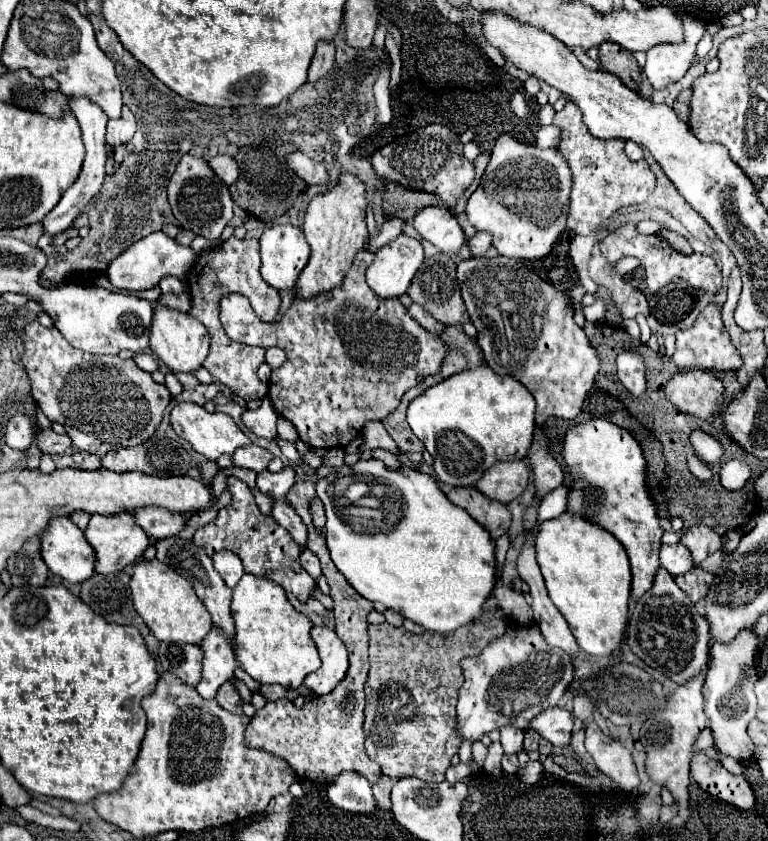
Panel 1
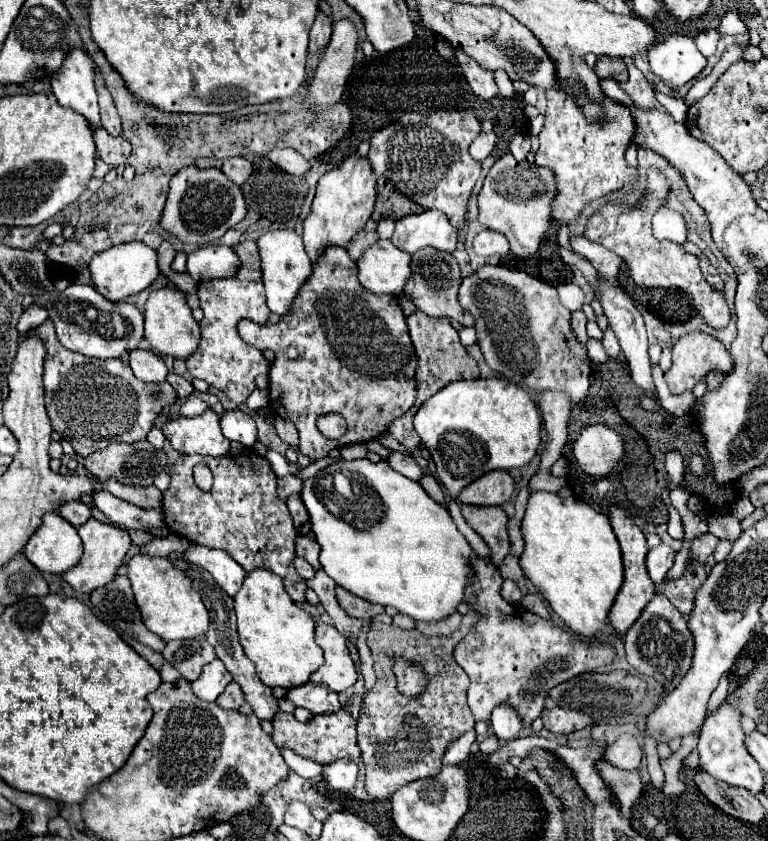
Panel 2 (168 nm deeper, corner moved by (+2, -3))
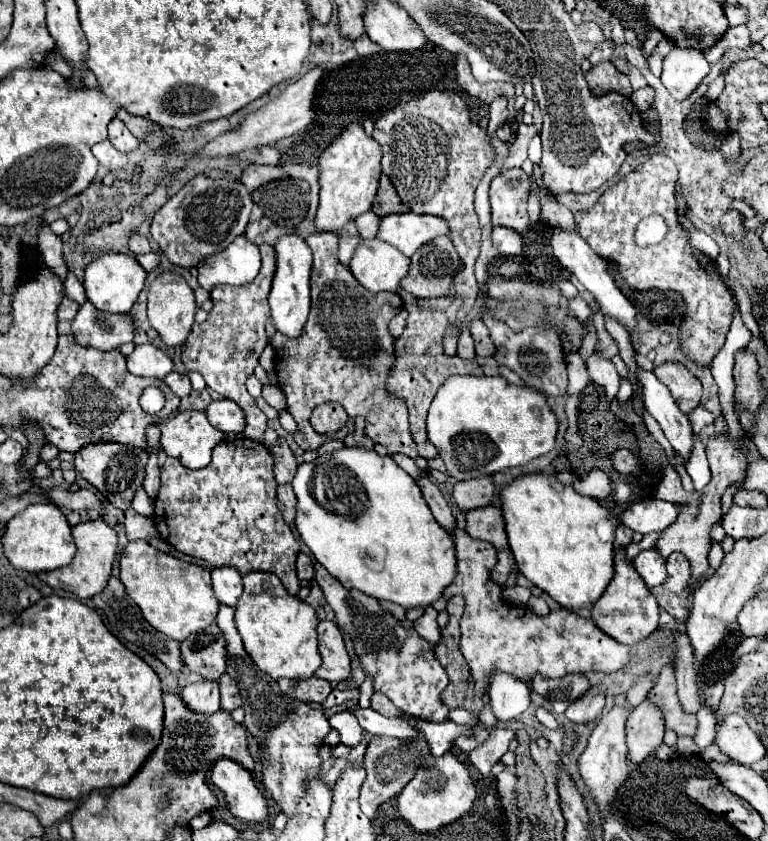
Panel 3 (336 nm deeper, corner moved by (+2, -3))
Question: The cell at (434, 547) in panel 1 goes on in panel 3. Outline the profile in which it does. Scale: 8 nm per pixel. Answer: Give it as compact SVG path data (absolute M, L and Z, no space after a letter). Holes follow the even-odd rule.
M340 449L332 455L320 455L316 461L312 463L302 463L298 465L298 473L292 481L292 487L294 487L294 493L296 493L296 499L298 499L298 505L296 505L296 529L302 537L302 541L308 545L308 549L312 551L312 555L316 557L316 561L320 565L324 565L334 577L340 579L340 583L348 589L358 589L370 597L378 597L384 599L384 601L390 601L390 603L396 603L396 605L402 605L406 609L414 609L414 607L430 607L434 601L438 601L444 593L446 587L450 587L454 583L454 577L456 577L456 547L454 547L454 537L450 535L450 531L446 527L442 527L430 507L426 505L426 501L422 499L420 495L420 489L416 485L416 481L404 471L400 469L388 455L380 457L376 451L364 451L364 449Z

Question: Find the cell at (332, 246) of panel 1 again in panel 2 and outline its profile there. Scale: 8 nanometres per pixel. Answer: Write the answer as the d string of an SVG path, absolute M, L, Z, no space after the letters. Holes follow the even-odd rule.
M354 151L336 169L324 173L320 177L320 181L318 181L316 197L314 197L314 203L312 203L312 211L304 219L304 247L306 247L308 257L312 261L316 261L320 257L320 253L324 251L324 247L328 247L328 245L344 247L356 235L356 231L362 231L364 223L370 219L370 215L374 211L374 201L376 201L376 179L374 179L374 173L372 173L370 159L362 157L358 151Z

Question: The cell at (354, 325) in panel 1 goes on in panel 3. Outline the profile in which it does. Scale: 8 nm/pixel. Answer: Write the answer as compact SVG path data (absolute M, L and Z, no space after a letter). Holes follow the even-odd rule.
M312 233L310 237L306 237L306 243L310 245L310 249L314 253L312 277L310 277L312 309L310 309L308 325L304 325L304 333L296 339L284 337L280 331L276 331L268 341L276 351L276 377L278 377L278 387L286 395L286 411L298 423L298 431L294 433L294 441L304 451L316 451L324 441L330 441L330 439L342 441L346 435L354 433L354 419L364 417L364 421L366 421L364 435L366 437L370 437L378 445L384 445L388 449L388 453L404 453L404 455L410 455L414 459L418 453L416 453L416 443L412 441L410 429L408 429L408 407L404 401L400 401L400 397L396 397L394 393L390 393L386 389L388 373L392 371L392 365L396 363L396 355L394 355L396 337L392 337L388 323L392 317L396 317L402 311L404 303L402 303L398 293L376 293L376 295L368 293L356 281L356 277L350 273L350 269L340 265L338 257L336 257L338 235ZM328 401L340 403L346 409L348 423L332 435L316 435L314 437L314 429L310 425L310 413L316 405L328 403Z

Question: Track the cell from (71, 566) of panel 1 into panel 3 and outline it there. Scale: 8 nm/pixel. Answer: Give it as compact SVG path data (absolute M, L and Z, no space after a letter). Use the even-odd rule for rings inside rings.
M30 505L22 513L14 515L6 523L6 531L2 539L4 539L4 553L8 561L16 569L24 569L32 573L54 571L54 569L66 567L76 555L72 527L68 525L64 513L54 505Z

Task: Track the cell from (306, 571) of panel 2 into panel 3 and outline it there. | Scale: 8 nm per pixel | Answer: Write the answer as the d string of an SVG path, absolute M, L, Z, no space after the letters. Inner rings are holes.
M300 553L296 559L296 569L298 569L298 579L314 579L314 567L312 567L312 559L306 553Z

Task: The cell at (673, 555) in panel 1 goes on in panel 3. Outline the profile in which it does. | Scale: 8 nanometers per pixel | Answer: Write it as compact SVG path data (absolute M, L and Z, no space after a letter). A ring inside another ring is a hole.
M648 549L648 551L640 551L632 563L634 563L636 571L642 575L642 579L646 581L646 585L656 587L666 577L664 561L666 559L660 557L660 553L656 553L656 549Z

